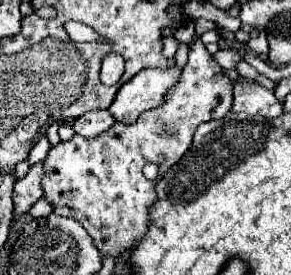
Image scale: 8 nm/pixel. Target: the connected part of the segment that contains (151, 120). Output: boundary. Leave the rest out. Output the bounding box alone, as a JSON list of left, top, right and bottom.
[43,39,231,257]

